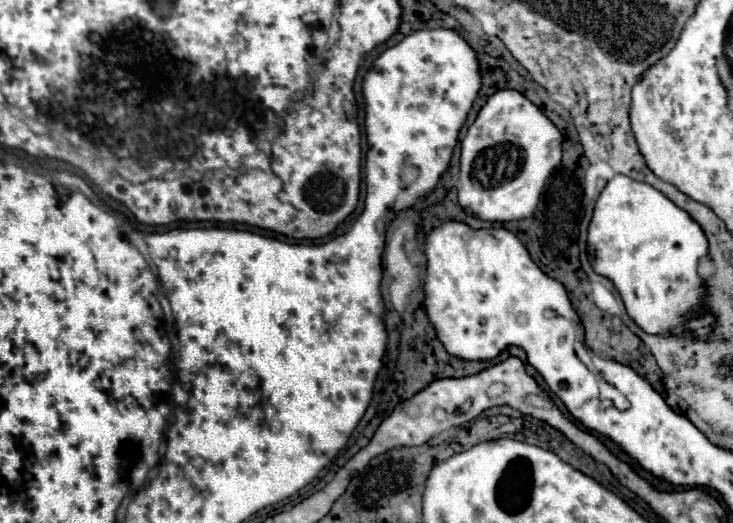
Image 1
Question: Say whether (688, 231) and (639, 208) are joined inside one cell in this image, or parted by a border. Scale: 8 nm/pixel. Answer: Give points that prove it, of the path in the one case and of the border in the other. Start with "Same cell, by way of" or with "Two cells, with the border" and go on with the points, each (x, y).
Same cell, by way of (664, 223)

